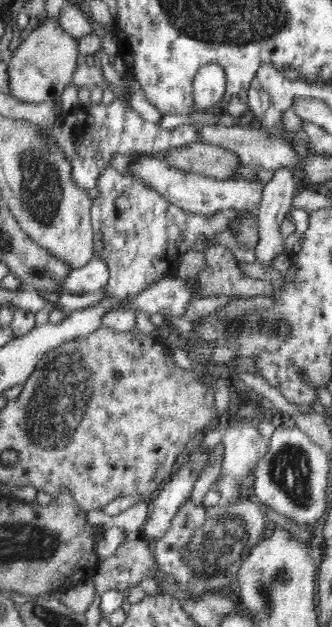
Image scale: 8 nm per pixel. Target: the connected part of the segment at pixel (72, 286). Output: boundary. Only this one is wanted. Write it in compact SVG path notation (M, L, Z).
M93 258L86 265L78 269L73 268L61 280L61 283L65 286L65 290L69 290L69 293L80 295L95 292L107 286L109 276L108 264L101 259Z

